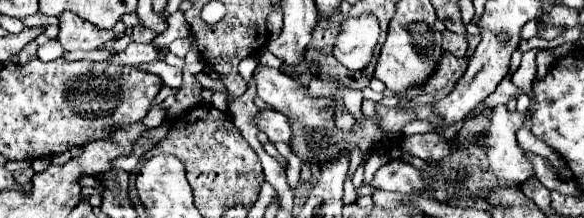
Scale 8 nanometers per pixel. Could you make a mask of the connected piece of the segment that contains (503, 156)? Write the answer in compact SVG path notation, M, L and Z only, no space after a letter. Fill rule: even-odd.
M499 105L491 111L491 125L487 127L487 133L481 137L481 145L485 147L487 161L489 161L487 169L495 175L499 187L523 185L533 175L533 165L525 157L525 151L519 147L517 137L515 137L515 133L523 127L525 117L527 117L527 113L509 113L503 105Z

